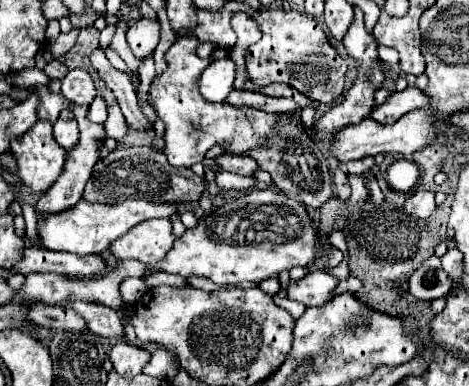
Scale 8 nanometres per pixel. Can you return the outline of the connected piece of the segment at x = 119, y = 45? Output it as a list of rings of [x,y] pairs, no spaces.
[[[123,17],[122,22],[117,25],[117,34],[113,36],[113,42],[109,44],[109,48],[107,50],[113,50],[113,52],[117,52],[127,64],[129,64],[129,70],[137,70],[139,68],[139,64],[141,64],[141,60],[137,60],[131,52],[129,52],[129,46],[127,46],[126,40],[126,32],[129,28],[128,26],[128,17]]]

